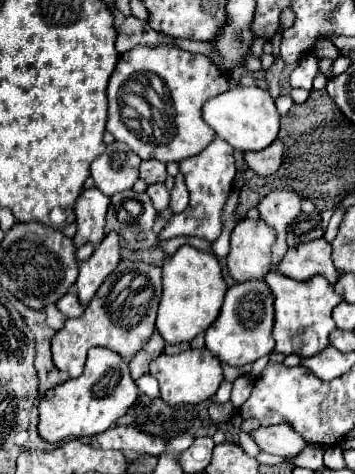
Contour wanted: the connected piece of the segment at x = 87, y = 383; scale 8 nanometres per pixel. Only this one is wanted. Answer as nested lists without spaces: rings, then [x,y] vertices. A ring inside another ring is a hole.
[[[91,348],[83,374],[59,384],[55,390],[47,392],[39,402],[39,434],[51,444],[61,444],[63,440],[97,436],[111,428],[137,400],[139,390],[129,376],[127,362],[107,348]]]

